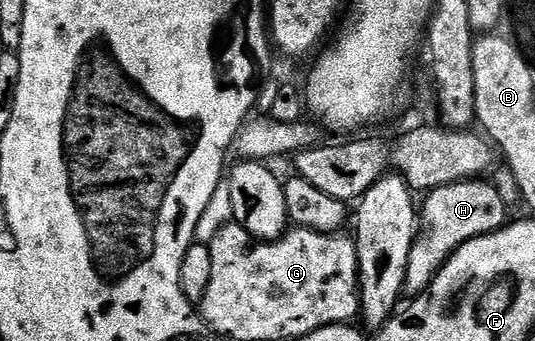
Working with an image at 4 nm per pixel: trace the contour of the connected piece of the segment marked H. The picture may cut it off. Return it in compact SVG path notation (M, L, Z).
M484 179L461 181L458 185L433 189L423 198L424 205L422 201L418 209L416 242L412 245L410 263L406 267L405 294L423 293L424 288L436 278L436 272L448 262L458 247L462 247L462 243L504 228L506 210L499 188L486 182Z

